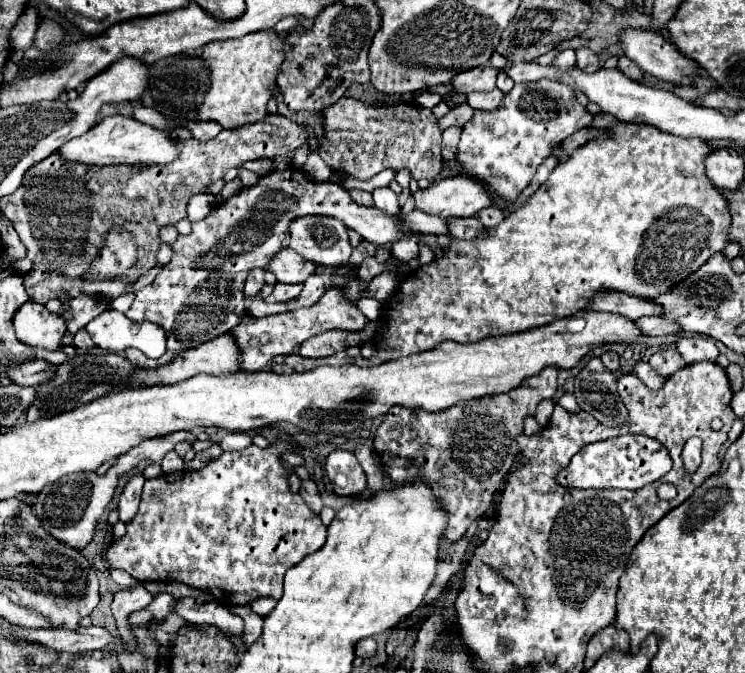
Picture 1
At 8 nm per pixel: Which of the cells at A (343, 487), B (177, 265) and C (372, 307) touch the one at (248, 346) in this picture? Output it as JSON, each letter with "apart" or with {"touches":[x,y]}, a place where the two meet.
{"A":"apart","B":{"touches":[239,322]},"C":{"touches":[363,314]}}

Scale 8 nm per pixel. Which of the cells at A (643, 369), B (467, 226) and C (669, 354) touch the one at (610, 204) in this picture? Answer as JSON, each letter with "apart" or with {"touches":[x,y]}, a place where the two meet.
{"A":"apart","B":{"touches":[469,239]},"C":"apart"}

